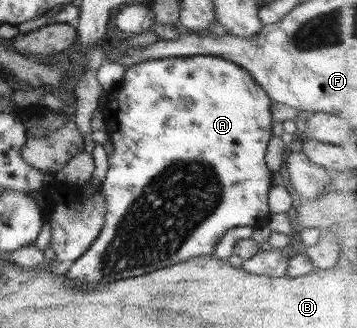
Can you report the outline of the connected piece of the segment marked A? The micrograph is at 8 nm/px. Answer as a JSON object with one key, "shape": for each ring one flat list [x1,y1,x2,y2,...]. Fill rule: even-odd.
{"shape":[[193,55,150,59,127,67,121,80,112,90,114,91,112,93,113,100,107,100,104,109,101,110,112,151,107,158,108,169,104,181,95,184,104,198,103,224,88,249,73,261,64,274,65,277,68,277,70,281,76,281,76,285,92,287,92,285,106,283,112,279,144,275,193,257,212,256,215,245,220,241,224,232,232,227,256,228,267,225,270,211,266,203,266,194,272,185,270,184,270,171,266,167,264,156,267,143,272,137,271,99,244,68,216,56]]}

